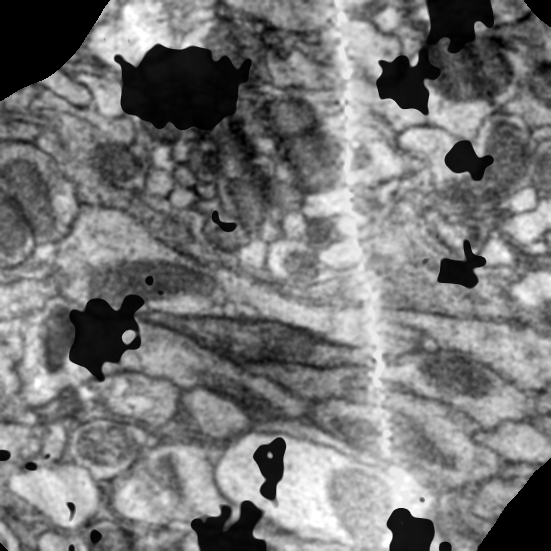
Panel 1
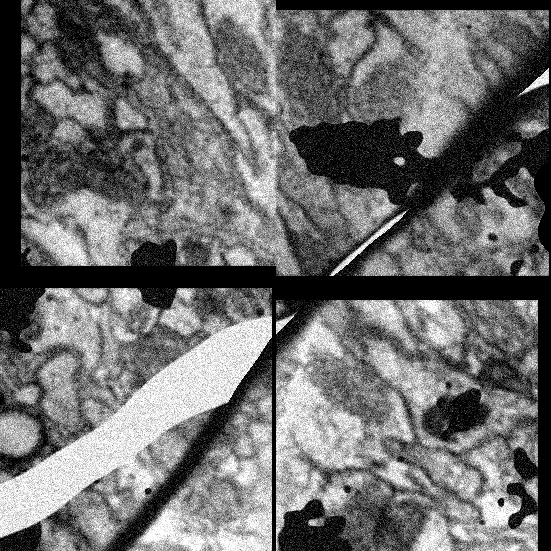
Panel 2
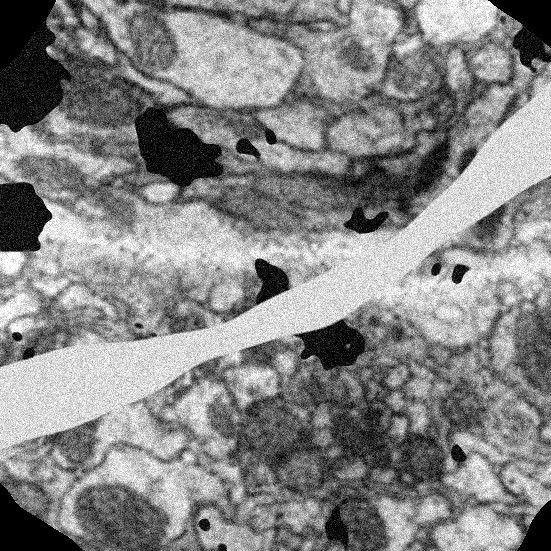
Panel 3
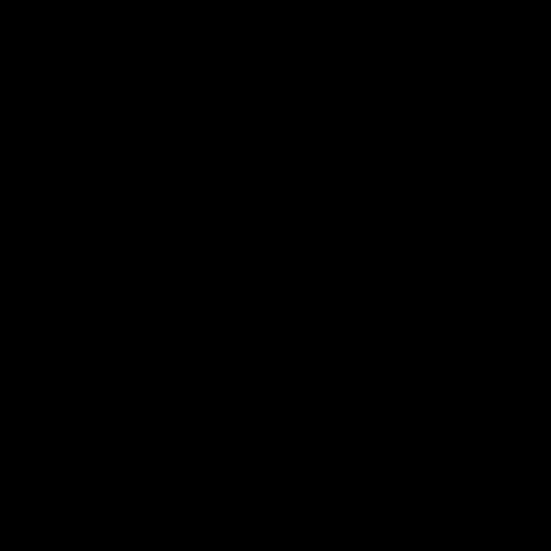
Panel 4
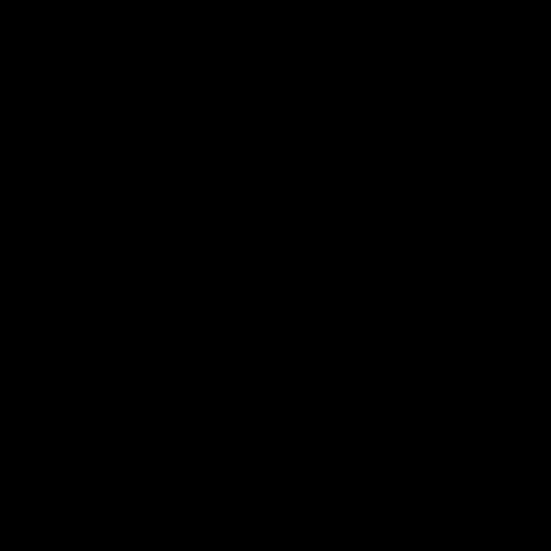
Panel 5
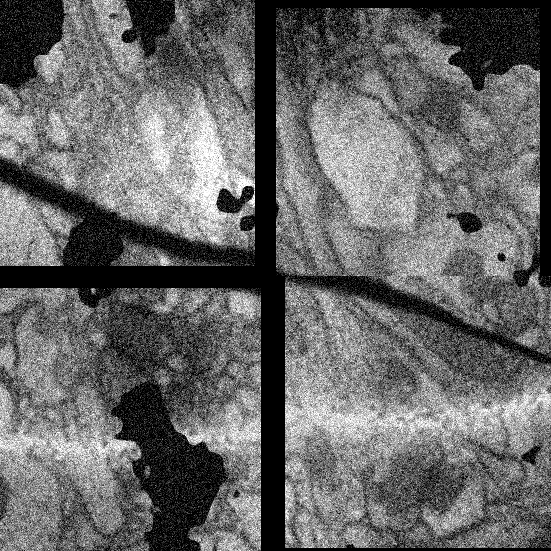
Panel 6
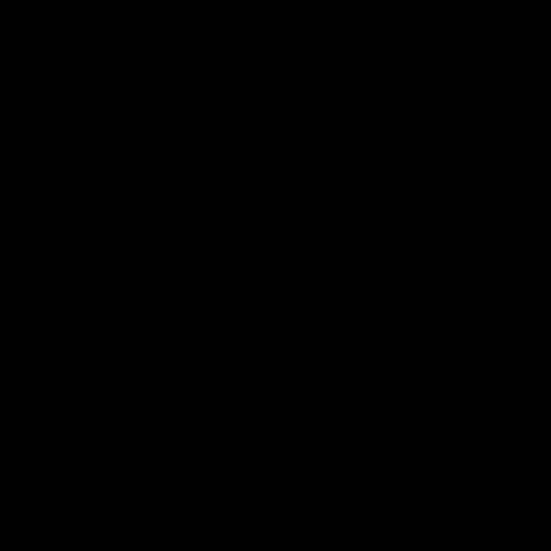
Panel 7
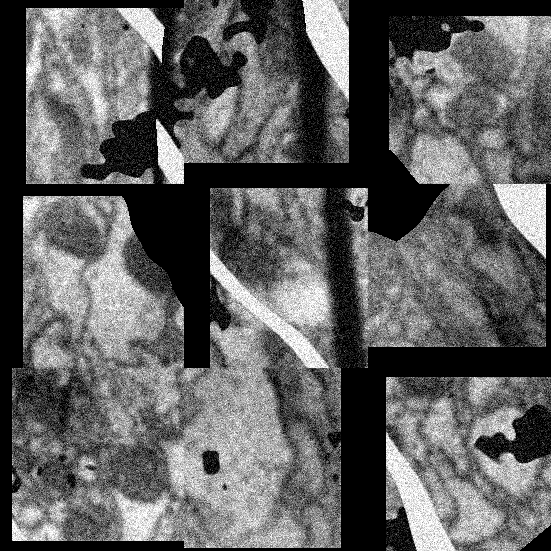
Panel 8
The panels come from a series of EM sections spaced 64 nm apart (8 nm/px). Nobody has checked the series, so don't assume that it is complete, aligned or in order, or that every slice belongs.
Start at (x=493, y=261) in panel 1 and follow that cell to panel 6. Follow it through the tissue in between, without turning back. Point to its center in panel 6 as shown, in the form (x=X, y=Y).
(x=57, y=132)

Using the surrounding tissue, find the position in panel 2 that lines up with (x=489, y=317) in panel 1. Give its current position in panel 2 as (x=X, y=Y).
(x=180, y=77)

